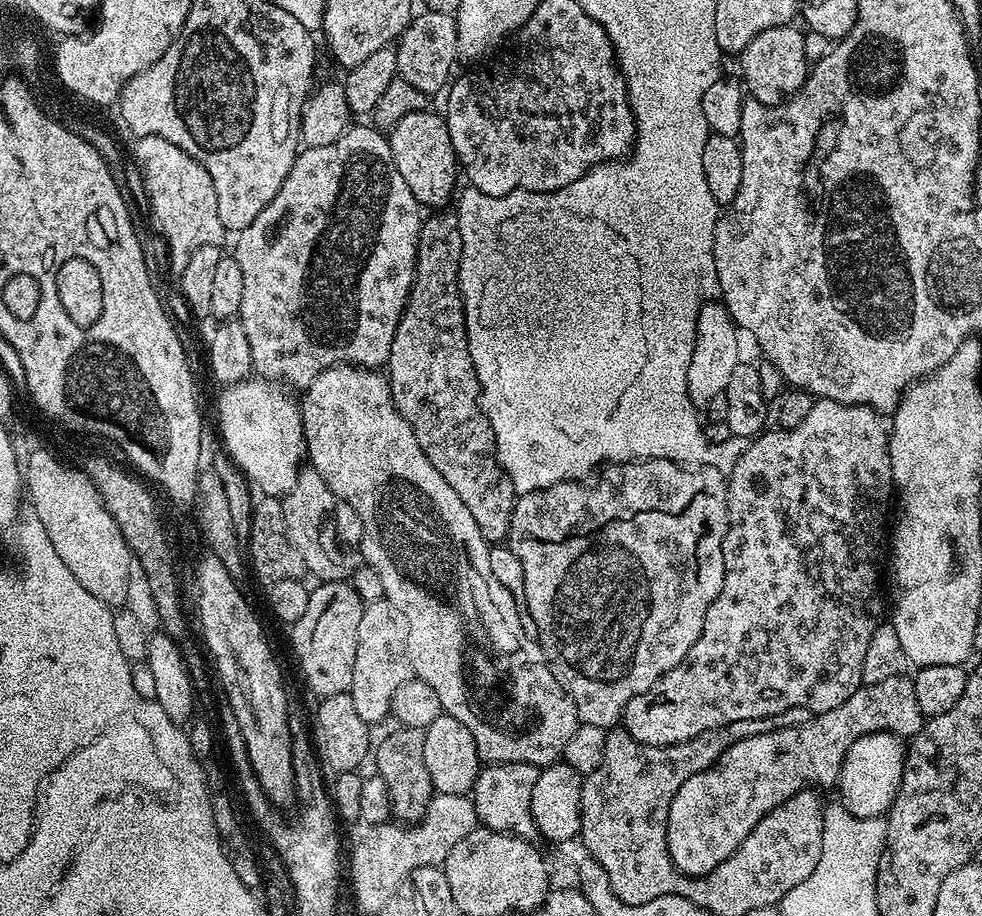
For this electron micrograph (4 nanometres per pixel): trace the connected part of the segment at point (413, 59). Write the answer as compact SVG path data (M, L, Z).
M427 10L417 11L394 47L396 74L399 79L410 82L414 90L422 90L429 94L442 90L453 75L452 63L458 60L456 17Z

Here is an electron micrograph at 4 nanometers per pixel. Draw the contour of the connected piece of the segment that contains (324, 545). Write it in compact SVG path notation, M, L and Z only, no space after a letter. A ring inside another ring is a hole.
M304 466L300 469L300 477L294 486L283 497L286 530L290 534L290 542L302 554L302 562L309 573L312 572L320 582L330 580L347 581L350 568L344 565L344 552L340 549L340 536L336 533L336 507L338 501L330 490L330 486L318 474L315 468Z

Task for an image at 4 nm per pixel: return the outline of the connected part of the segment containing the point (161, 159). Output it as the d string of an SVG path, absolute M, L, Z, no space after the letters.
M142 136L135 141L132 156L140 163L140 172L148 201L152 207L152 220L161 236L168 242L170 268L173 273L186 270L186 262L190 262L190 254L198 250L198 246L221 246L225 243L226 233L222 226L222 218L218 218L218 194L214 194L214 182L207 170L201 166L186 150L178 150L174 142L166 142L166 138Z

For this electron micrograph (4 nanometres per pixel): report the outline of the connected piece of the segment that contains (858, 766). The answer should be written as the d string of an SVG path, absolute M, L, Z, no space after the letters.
M875 732L858 738L854 746L850 746L840 767L839 803L858 818L883 817L892 807L896 792L900 789L905 755L905 741L890 732Z

